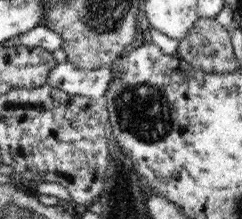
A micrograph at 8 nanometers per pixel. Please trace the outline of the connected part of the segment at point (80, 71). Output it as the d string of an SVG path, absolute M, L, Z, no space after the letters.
M71 61L56 62L49 68L45 85L71 95L101 98L107 92L107 84L113 78L111 67L98 69L77 68Z

